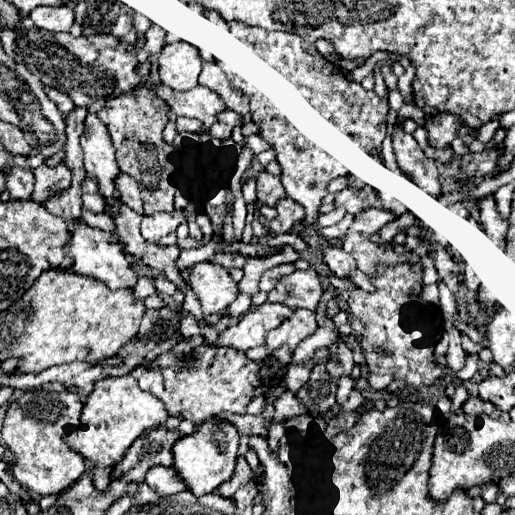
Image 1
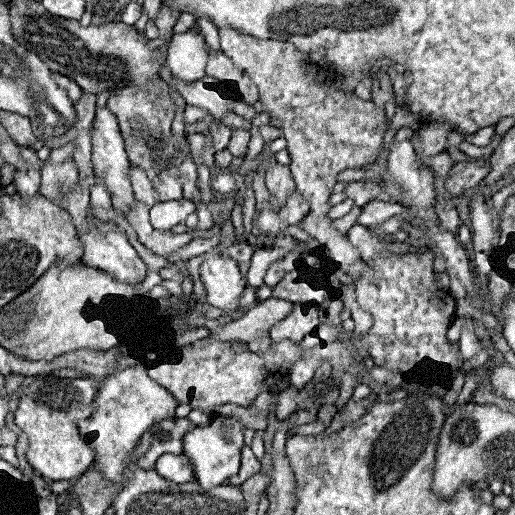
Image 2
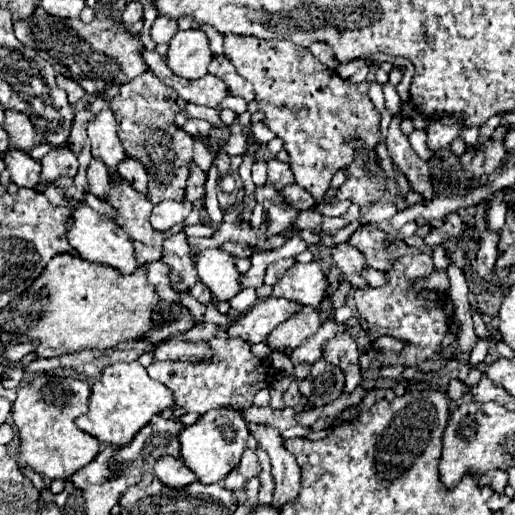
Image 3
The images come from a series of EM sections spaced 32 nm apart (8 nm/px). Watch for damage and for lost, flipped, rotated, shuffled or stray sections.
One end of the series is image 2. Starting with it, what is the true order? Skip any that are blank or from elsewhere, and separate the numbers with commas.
2, 1, 3

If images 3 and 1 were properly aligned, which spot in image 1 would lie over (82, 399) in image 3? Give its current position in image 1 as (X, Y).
(71, 413)

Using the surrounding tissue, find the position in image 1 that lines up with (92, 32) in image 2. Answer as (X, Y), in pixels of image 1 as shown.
(81, 45)

